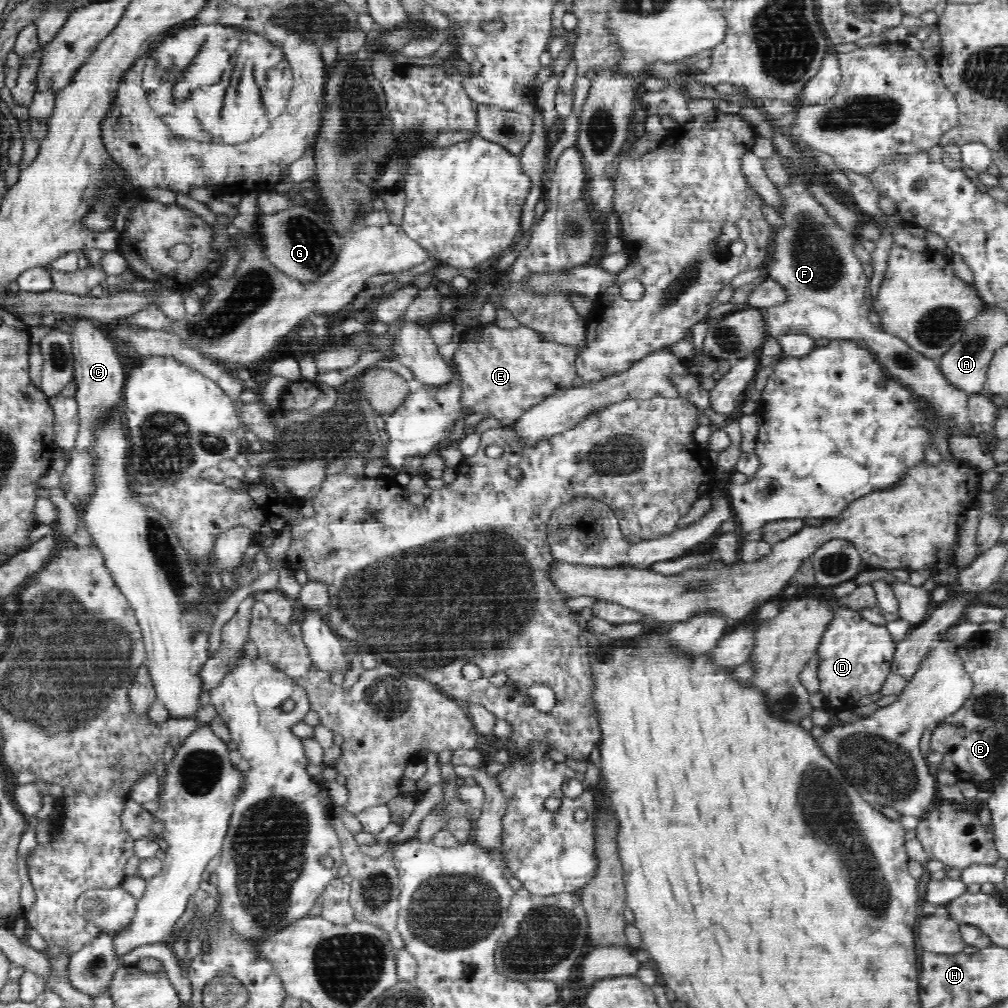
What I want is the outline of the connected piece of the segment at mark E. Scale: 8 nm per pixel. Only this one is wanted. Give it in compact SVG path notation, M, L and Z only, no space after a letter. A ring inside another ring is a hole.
M497 325L469 326L460 345L453 354L452 365L462 381L462 409L468 414L480 412L497 418L505 428L514 425L520 413L540 404L554 392L572 387L574 378L578 376L575 370L575 360L579 350L575 346L560 344L548 339L540 339L539 335L528 327L519 325L514 329L502 329Z

